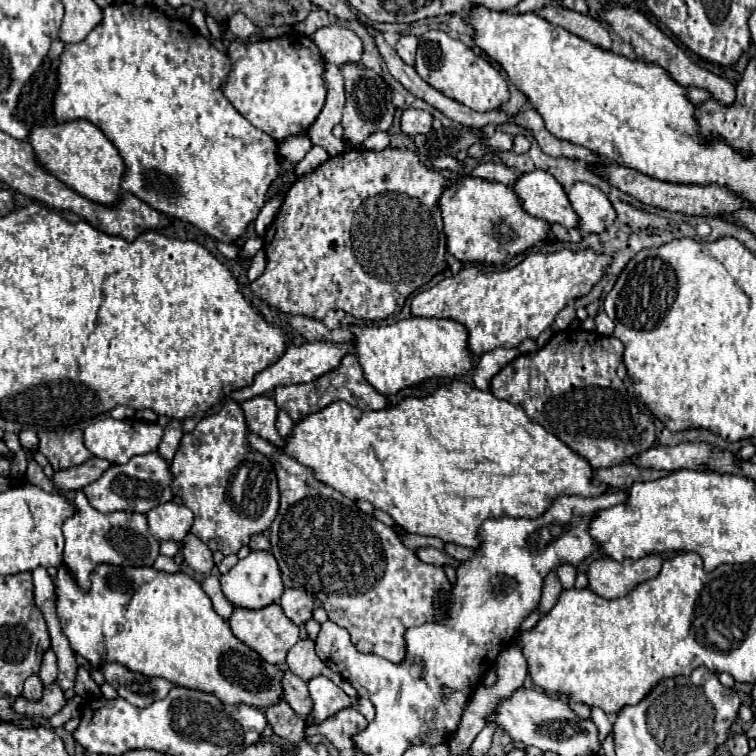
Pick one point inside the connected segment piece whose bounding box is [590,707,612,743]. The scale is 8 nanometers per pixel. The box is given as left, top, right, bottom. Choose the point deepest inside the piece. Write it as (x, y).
(602, 721)

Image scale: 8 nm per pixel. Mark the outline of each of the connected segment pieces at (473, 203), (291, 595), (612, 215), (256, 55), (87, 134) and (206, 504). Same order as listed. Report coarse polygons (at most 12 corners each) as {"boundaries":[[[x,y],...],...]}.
{"boundaries":[[[472,175],[440,199],[448,251],[500,267],[548,223],[512,187]],[[284,589],[280,607],[302,625],[312,617],[308,591]],[[588,183],[568,191],[582,233],[602,233],[616,221],[606,193]],[[290,33],[230,43],[222,87],[274,141],[326,101],[324,59]],[[90,121],[34,125],[36,161],[86,199],[120,199],[124,161]],[[224,401],[180,441],[190,533],[238,553],[278,513],[272,463]]]}

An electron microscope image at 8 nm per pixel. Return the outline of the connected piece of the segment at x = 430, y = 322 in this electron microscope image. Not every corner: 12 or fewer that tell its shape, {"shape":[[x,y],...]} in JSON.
{"shape":[[452,319],[350,325],[364,379],[382,395],[476,361]]}

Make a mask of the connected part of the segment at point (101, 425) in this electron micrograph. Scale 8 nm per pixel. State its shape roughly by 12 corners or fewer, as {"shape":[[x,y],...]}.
{"shape":[[104,417],[84,431],[92,455],[128,463],[156,451],[164,429]]}

